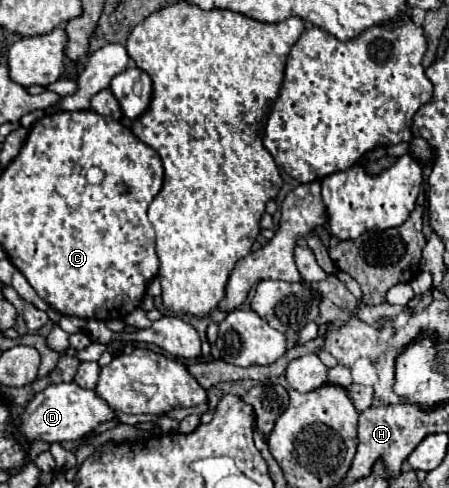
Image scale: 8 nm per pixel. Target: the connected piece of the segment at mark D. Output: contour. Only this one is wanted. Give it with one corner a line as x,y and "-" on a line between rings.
58,383
48,385
44,391
36,393
36,397
26,405
22,413
22,435
28,441
48,441
48,443
62,443
62,441
78,441
84,435
92,433
96,425
114,419
114,409
108,407
104,399
96,395
92,389
84,389
76,383

